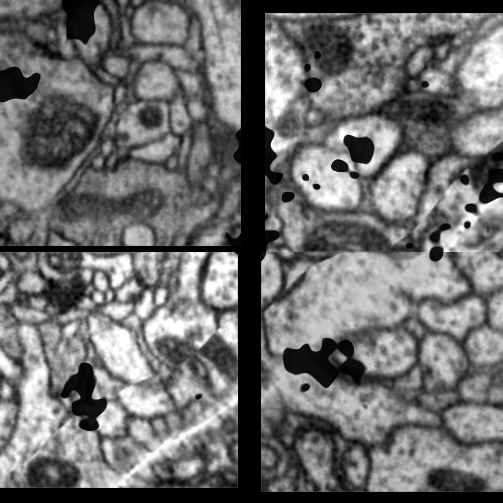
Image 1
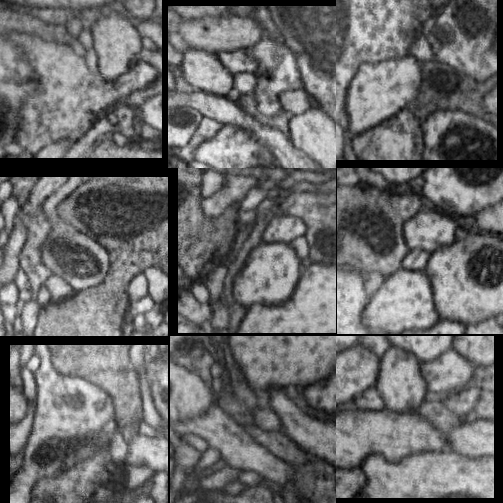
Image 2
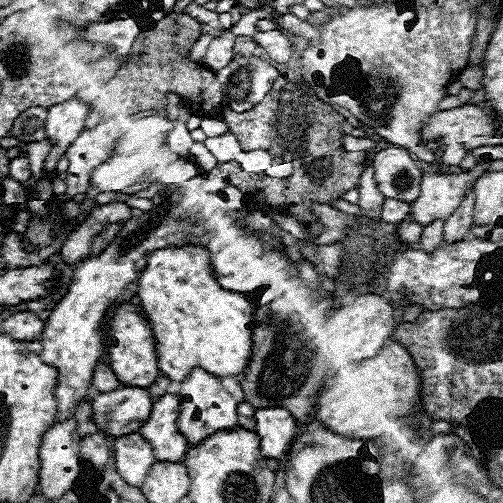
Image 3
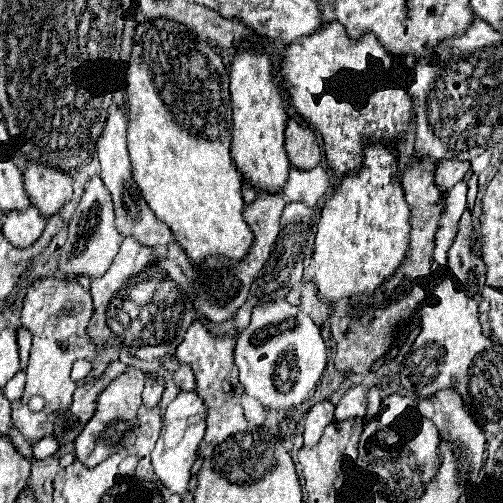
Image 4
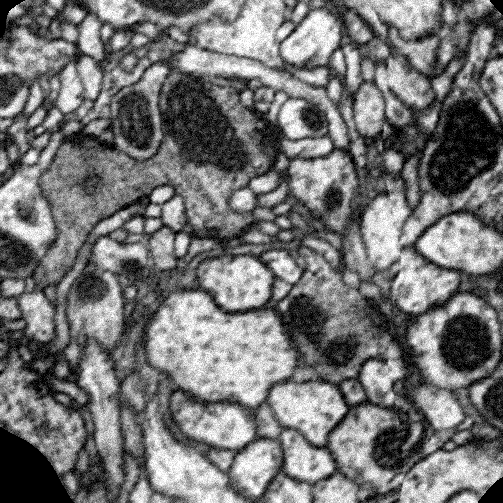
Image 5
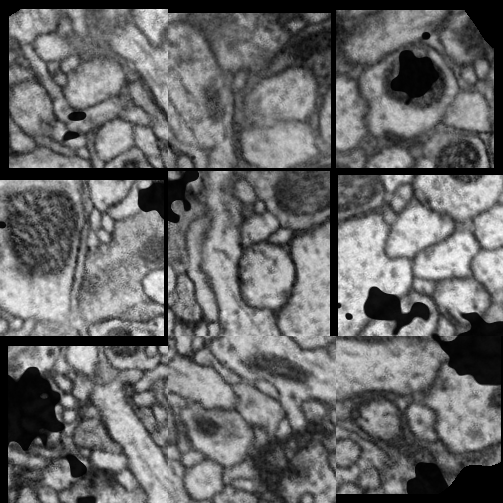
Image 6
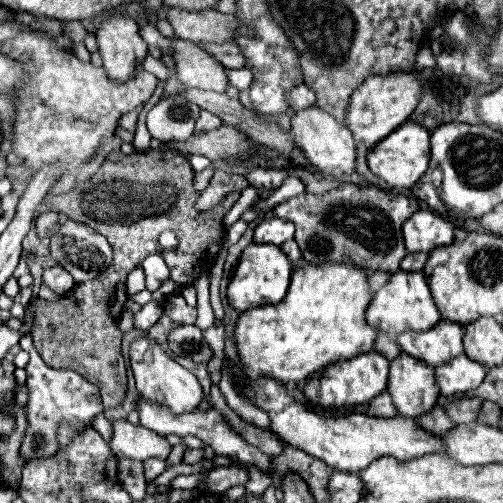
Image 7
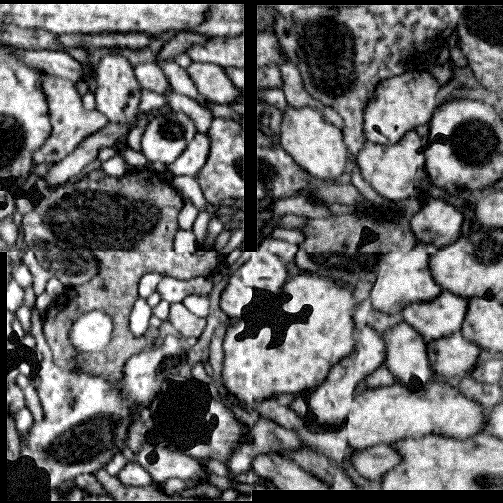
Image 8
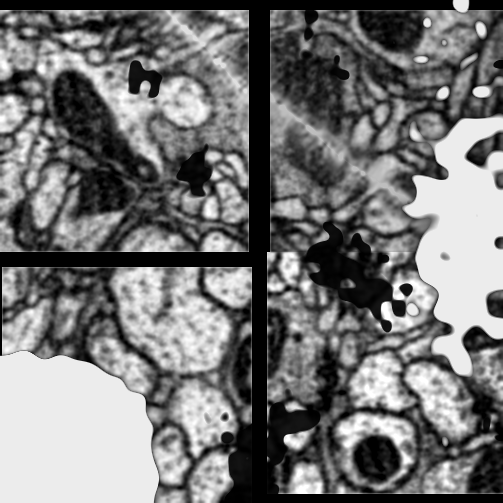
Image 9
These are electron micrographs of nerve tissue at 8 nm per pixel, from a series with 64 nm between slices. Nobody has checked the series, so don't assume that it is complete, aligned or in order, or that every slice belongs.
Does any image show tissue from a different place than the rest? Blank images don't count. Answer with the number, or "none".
4

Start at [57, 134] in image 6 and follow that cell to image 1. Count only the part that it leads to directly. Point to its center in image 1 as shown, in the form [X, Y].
[118, 68]

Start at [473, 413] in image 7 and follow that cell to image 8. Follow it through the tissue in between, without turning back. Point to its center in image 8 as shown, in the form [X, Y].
[490, 373]

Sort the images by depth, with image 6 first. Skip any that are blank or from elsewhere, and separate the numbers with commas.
6, 1, 3, 7, 2, 5, 8, 9

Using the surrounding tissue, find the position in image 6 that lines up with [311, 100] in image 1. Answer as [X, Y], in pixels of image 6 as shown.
[224, 78]

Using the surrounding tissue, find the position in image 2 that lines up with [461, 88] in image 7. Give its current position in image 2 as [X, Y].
[454, 80]

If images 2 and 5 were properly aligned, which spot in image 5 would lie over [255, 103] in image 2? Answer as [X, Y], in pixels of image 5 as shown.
[370, 163]

